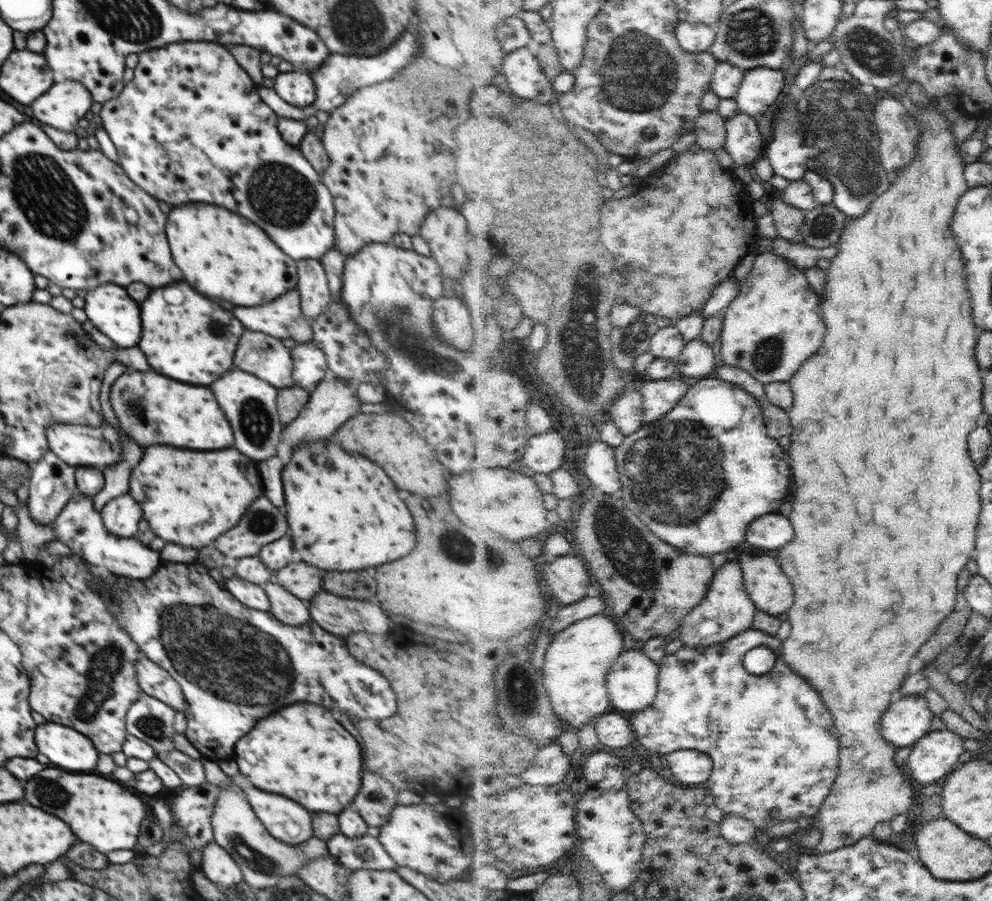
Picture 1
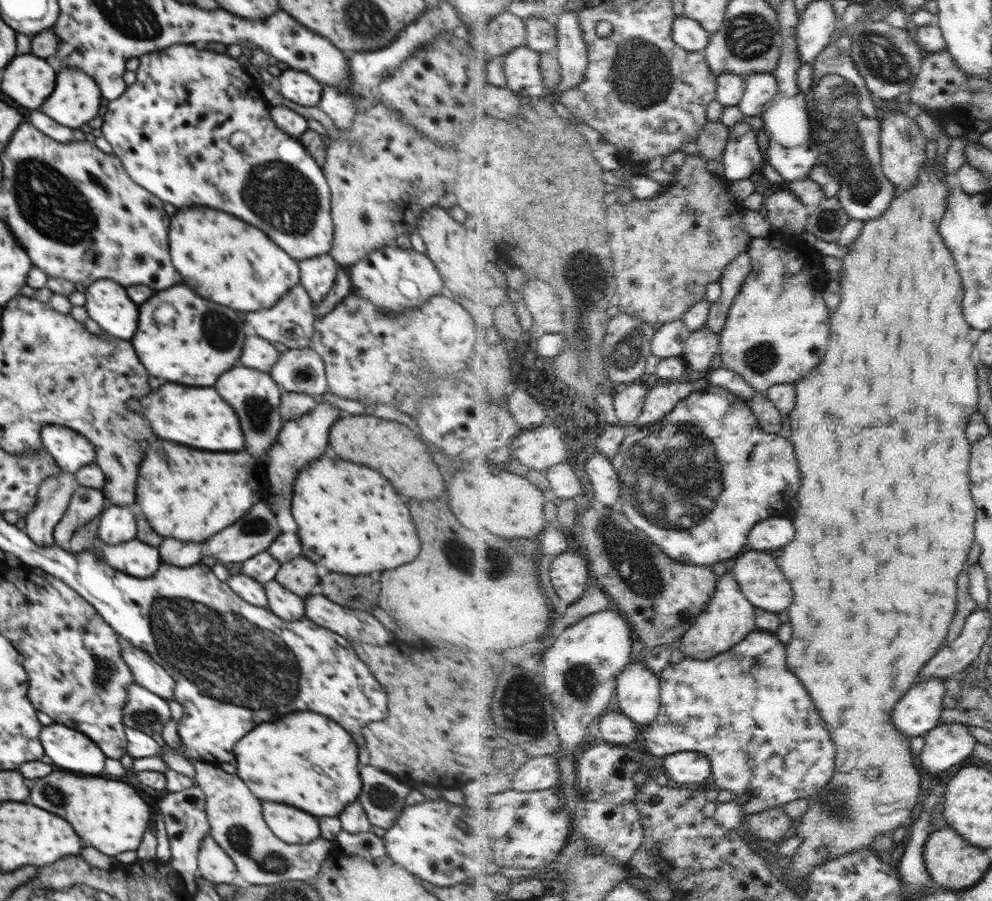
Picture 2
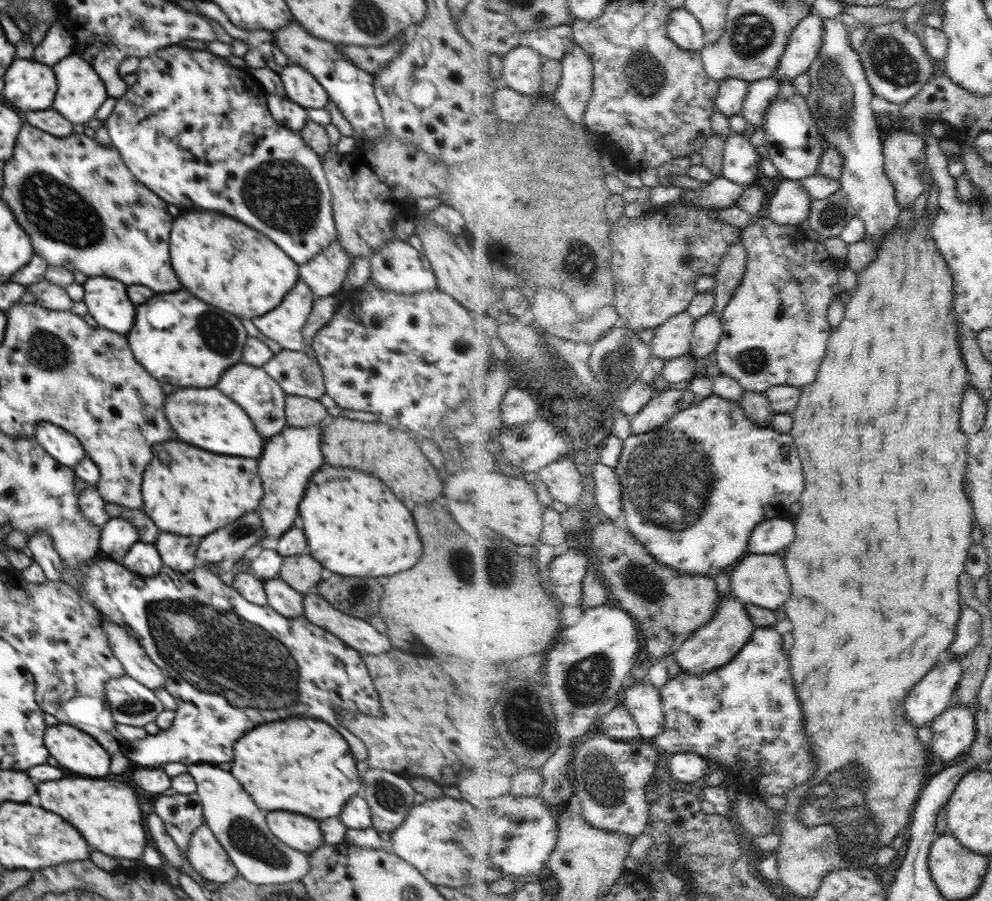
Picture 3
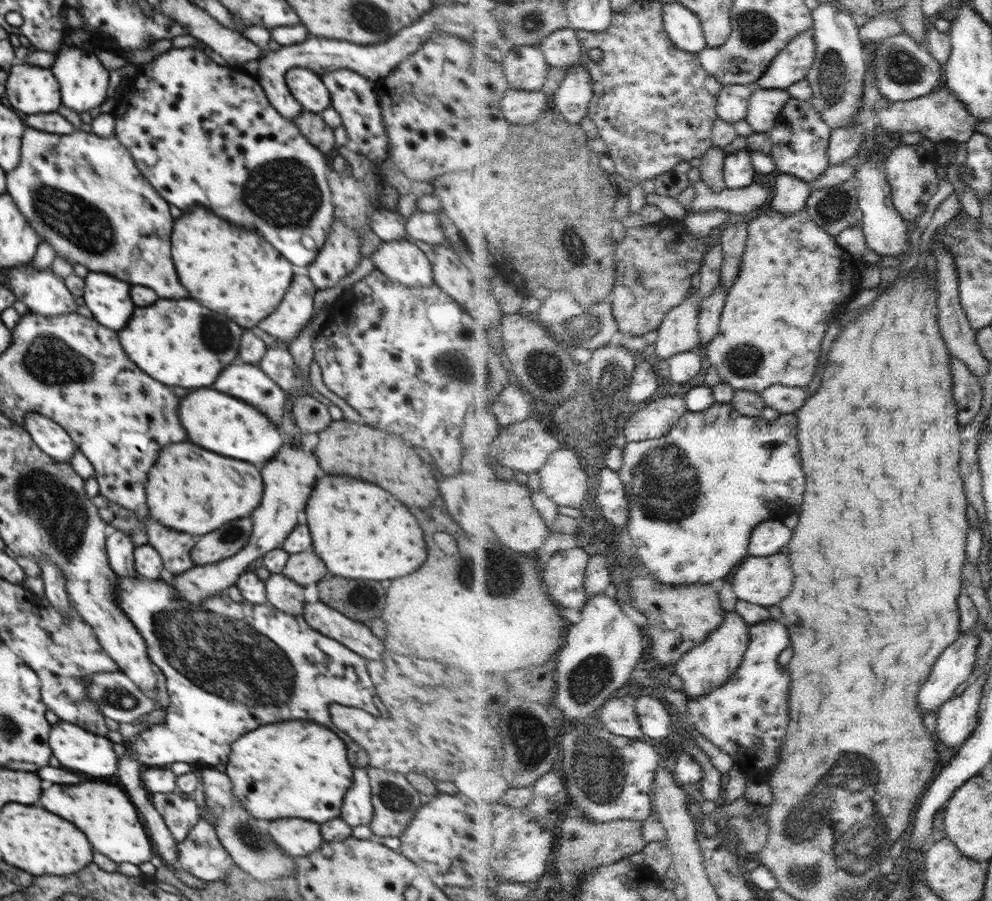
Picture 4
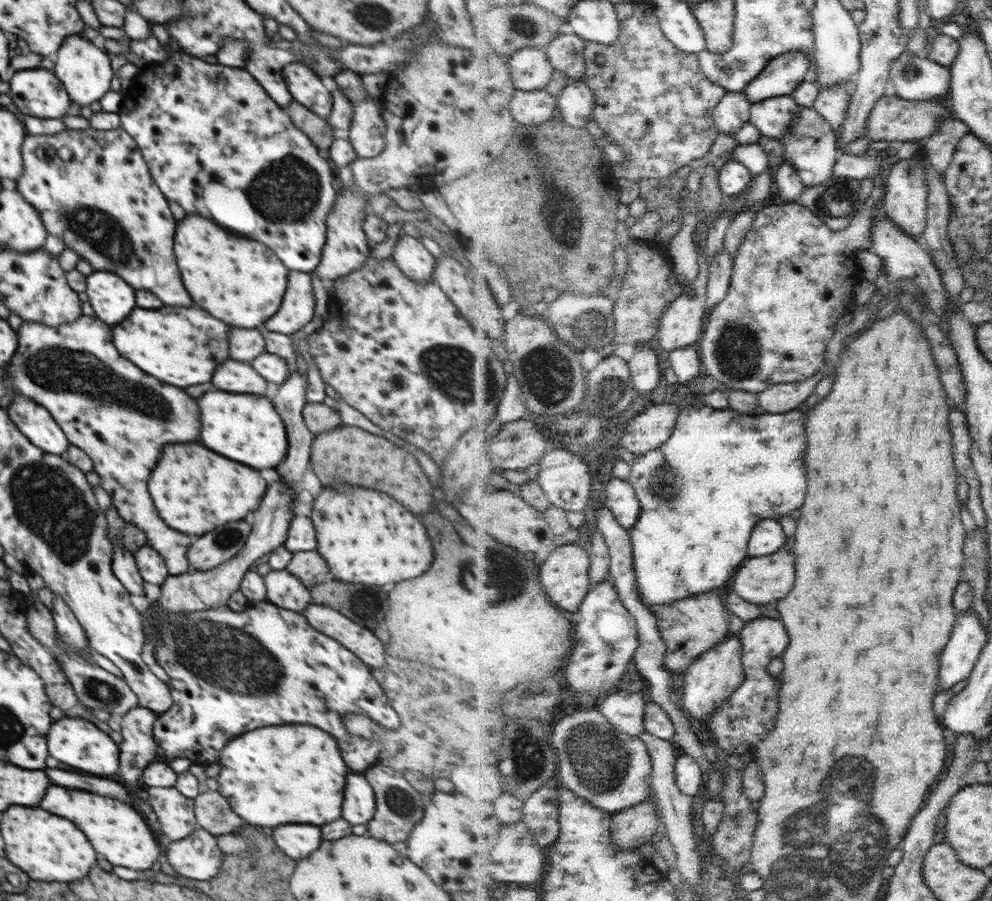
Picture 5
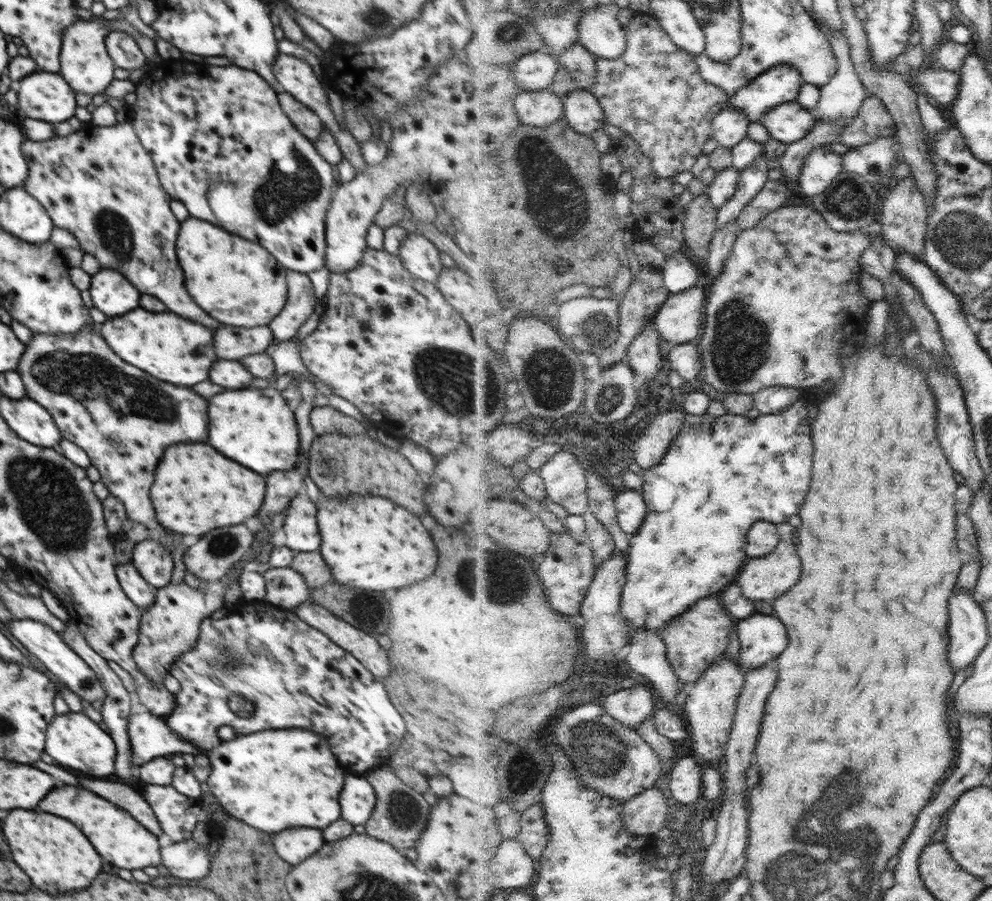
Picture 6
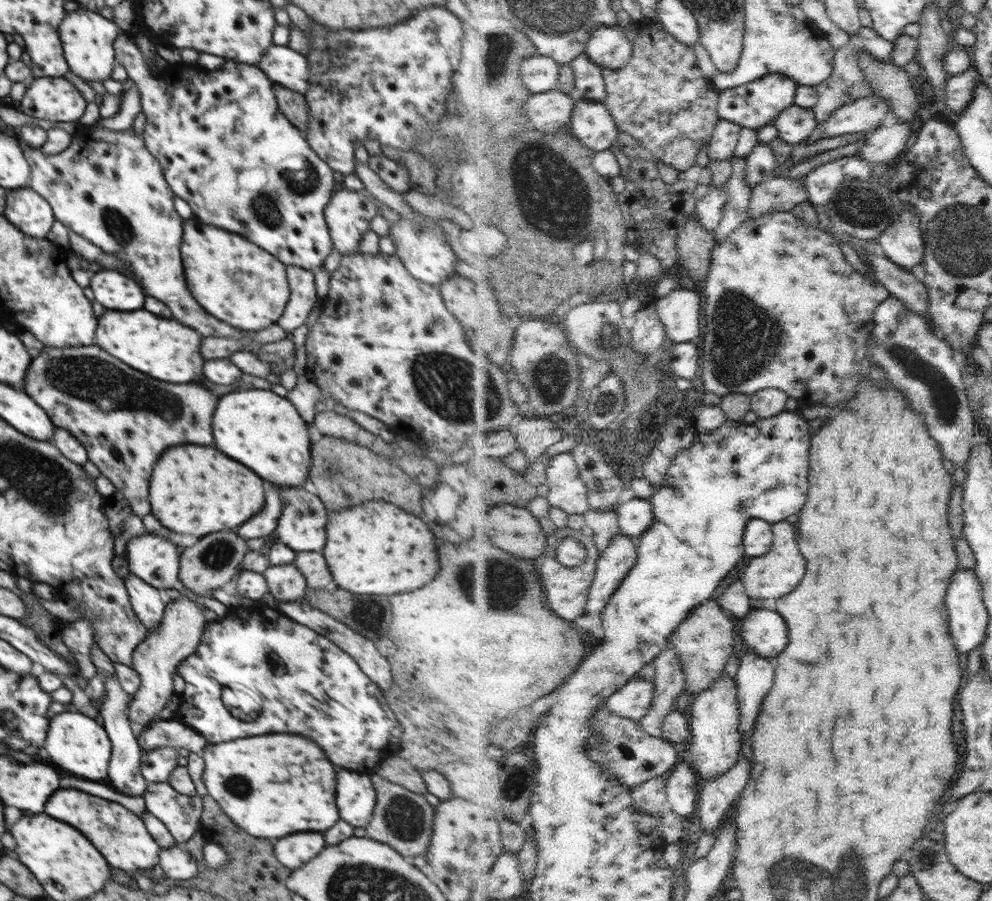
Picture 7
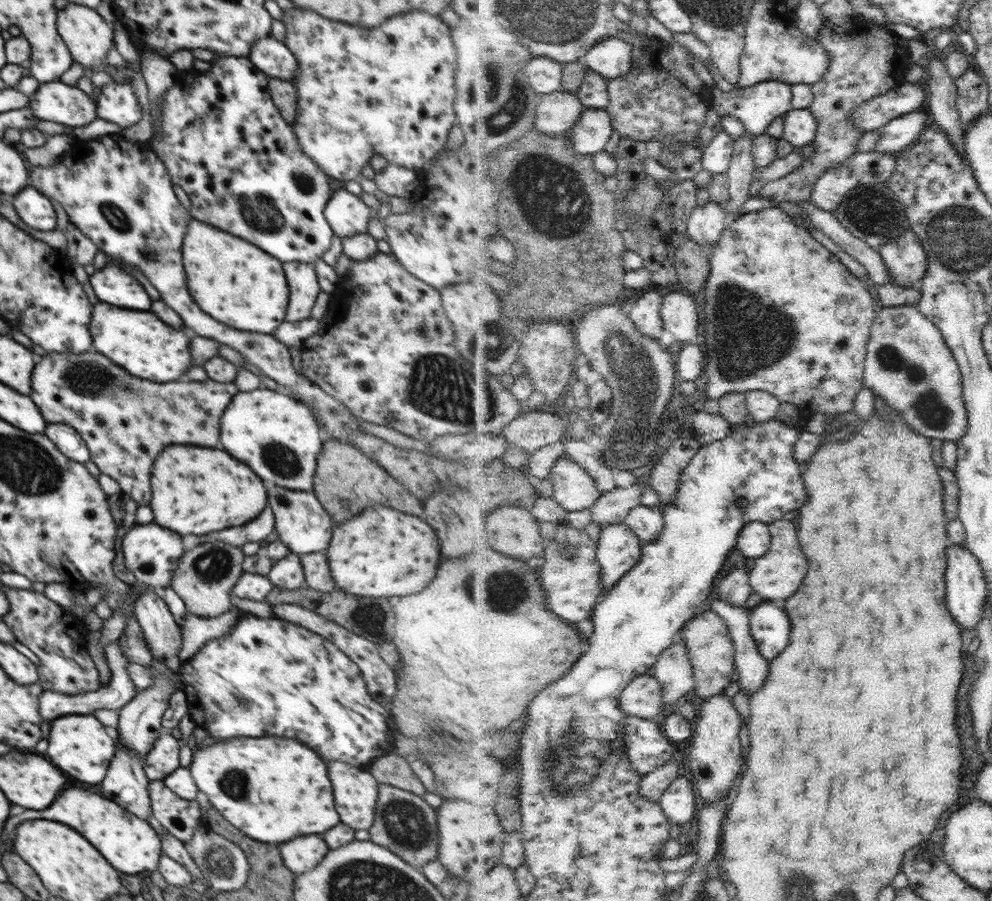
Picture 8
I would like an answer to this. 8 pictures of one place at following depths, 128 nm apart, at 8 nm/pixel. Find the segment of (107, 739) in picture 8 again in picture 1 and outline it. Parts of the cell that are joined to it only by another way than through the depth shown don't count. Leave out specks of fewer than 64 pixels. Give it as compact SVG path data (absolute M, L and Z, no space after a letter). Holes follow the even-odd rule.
M52 722L37 725L36 744L40 754L60 768L72 772L88 772L96 768L98 750L73 728Z

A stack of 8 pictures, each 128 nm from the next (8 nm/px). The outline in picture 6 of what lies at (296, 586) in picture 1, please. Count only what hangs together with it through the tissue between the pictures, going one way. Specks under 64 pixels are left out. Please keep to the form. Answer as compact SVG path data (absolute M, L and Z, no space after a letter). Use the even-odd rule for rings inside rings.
M296 552L289 566L304 577L310 590L326 584L332 578L330 568L322 560L320 552Z

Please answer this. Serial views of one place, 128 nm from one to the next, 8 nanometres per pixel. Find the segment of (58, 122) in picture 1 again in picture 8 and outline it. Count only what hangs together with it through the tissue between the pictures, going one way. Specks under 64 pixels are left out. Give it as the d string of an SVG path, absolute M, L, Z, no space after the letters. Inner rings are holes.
M68 3L64 8L57 12L57 31L62 40L69 48L72 58L86 68L94 70L108 69L104 58L108 50L112 48L113 29L110 24L106 23L96 9L89 8L82 4ZM103 60L103 61L102 61Z

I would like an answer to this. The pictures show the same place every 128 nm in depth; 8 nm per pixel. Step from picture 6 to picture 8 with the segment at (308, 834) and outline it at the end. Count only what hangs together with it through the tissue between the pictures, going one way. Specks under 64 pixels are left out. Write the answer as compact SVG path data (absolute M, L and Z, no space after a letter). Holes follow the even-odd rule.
M300 836L280 846L286 868L296 875L316 868L328 851L328 845L320 836Z

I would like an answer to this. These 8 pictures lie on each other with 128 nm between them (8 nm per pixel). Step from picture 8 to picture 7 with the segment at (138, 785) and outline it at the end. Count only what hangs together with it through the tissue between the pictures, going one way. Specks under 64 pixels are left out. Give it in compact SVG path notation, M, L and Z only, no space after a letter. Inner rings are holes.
M108 677L104 681L104 693L105 699L99 703L100 714L104 719L103 727L111 740L112 745L112 760L110 760L110 768L108 768L108 778L106 782L110 780L110 784L122 792L122 794L128 794L128 796L143 796L143 792L146 790L147 781L141 773L141 759L143 750L141 750L138 739L134 737L132 729L130 729L131 720L127 717L127 708L129 702L132 699L128 693L124 692L120 683L115 677Z

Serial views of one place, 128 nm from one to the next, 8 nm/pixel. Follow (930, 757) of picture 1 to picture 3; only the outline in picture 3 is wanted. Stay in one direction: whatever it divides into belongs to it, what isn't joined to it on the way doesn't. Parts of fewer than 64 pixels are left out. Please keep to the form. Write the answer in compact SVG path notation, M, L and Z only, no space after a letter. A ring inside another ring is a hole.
M966 705L950 706L930 725L933 738L930 754L940 762L950 762L964 754L974 740L974 714Z

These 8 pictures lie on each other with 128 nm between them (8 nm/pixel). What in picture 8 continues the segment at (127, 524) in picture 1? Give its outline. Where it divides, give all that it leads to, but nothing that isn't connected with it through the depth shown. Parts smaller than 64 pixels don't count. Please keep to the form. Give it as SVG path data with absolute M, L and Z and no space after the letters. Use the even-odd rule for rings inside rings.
M142 584L142 595L136 599L134 604L135 618L139 622L139 626L144 634L146 645L151 651L154 660L158 660L166 670L170 672L181 670L182 662L178 659L178 653L183 646L183 635L181 628L178 628L175 617L168 610L168 606L164 599L158 597L150 588Z

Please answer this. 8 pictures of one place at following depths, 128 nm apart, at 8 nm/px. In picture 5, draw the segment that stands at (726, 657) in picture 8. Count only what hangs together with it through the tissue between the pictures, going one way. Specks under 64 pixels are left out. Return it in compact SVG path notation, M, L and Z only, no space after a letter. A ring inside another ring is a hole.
M716 592L697 594L679 600L676 604L659 604L652 610L659 620L660 630L668 644L665 663L676 673L685 674L700 657L714 651L714 648L726 642L730 635L730 608Z

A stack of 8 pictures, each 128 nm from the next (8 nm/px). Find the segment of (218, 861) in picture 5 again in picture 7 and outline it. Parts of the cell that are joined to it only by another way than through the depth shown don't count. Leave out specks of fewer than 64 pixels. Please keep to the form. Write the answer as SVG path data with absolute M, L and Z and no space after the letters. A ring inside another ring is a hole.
M182 844L172 848L163 848L159 856L160 868L166 876L174 880L190 880L198 874L198 865Z

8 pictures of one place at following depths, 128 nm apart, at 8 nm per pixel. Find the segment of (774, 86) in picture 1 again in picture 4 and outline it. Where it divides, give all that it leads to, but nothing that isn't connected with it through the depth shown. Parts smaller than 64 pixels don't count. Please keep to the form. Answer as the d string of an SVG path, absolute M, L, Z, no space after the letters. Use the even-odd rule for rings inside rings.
M759 82L749 87L753 89L753 99L747 119L757 132L769 133L777 126L792 93L789 89L764 88Z

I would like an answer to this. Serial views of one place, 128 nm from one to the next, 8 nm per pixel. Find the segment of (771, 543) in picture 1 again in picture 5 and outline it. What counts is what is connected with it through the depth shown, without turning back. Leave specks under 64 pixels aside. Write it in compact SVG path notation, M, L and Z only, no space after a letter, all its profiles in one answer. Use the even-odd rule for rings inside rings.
M764 520L762 524L758 524L751 542L750 556L766 556L778 552L788 542L788 536L778 520Z

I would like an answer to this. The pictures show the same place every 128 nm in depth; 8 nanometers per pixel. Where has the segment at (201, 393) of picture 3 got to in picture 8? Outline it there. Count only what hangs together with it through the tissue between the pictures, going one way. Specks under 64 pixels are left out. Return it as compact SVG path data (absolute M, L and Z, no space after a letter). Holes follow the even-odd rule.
M260 386L236 394L220 422L222 448L250 466L264 482L285 489L313 492L317 458L325 437L312 410L304 402L284 390Z

